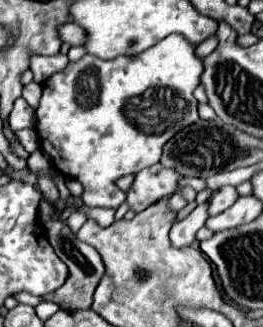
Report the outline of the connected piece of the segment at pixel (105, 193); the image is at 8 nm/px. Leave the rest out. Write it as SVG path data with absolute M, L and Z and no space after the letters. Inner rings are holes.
M172 34L168 38L164 38L162 42L158 42L156 46L152 46L150 50L138 54L138 56L120 56L120 58L114 58L114 60L100 60L100 58L92 58L90 54L80 58L78 62L70 62L64 70L52 74L46 82L44 82L44 94L42 94L42 100L40 100L40 106L36 110L36 130L38 130L38 136L40 136L40 144L42 144L42 150L50 156L52 160L52 166L62 172L64 176L70 176L78 182L84 184L84 194L82 194L82 200L86 206L102 206L102 208L118 208L124 200L126 200L126 194L116 186L116 180L120 176L126 176L126 174L136 174L140 172L142 168L148 168L156 162L160 162L160 156L162 156L162 146L174 136L178 134L182 128L194 124L198 120L198 100L194 98L194 88L200 84L200 76L204 72L204 64L200 58L196 58L194 54L194 46L188 44L180 34Z

